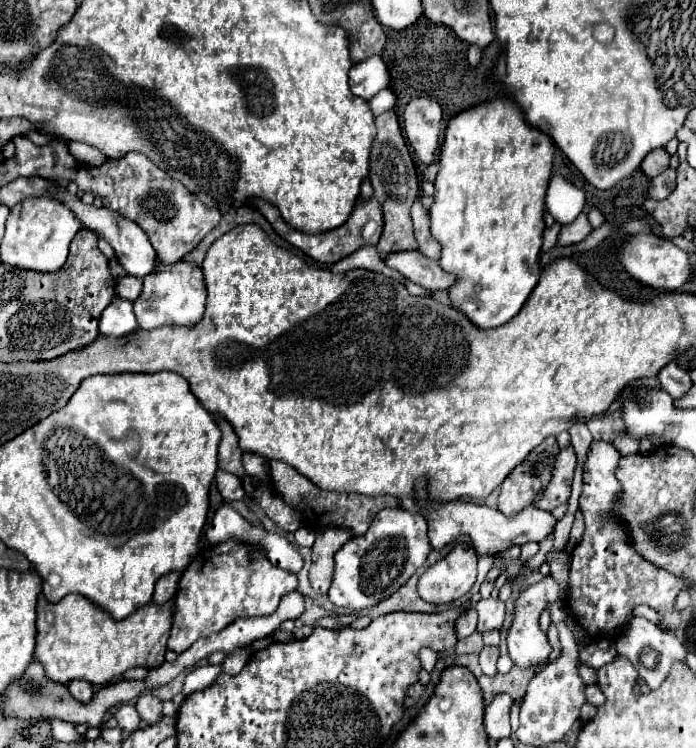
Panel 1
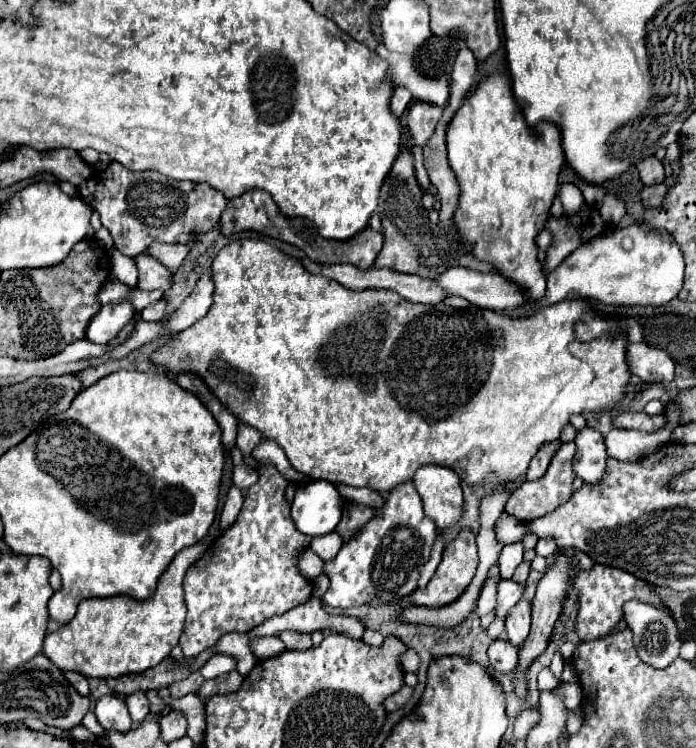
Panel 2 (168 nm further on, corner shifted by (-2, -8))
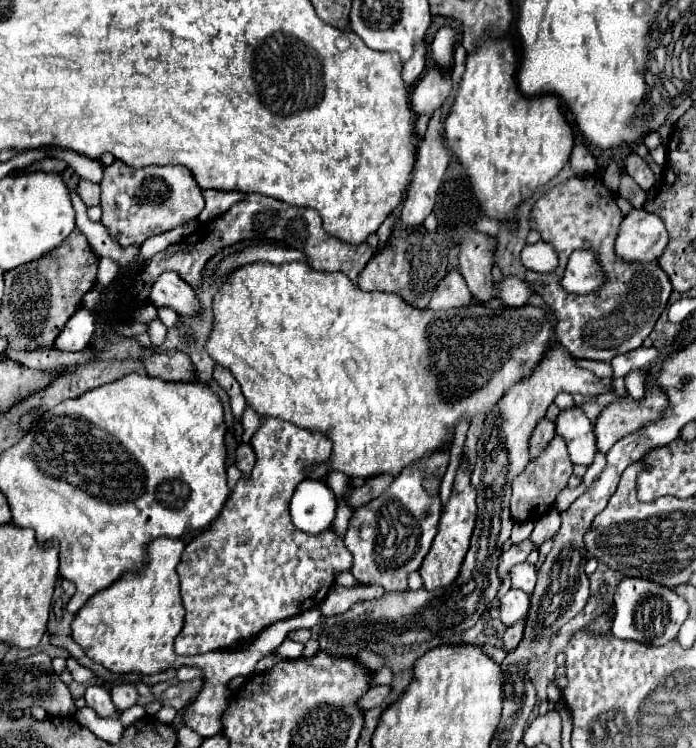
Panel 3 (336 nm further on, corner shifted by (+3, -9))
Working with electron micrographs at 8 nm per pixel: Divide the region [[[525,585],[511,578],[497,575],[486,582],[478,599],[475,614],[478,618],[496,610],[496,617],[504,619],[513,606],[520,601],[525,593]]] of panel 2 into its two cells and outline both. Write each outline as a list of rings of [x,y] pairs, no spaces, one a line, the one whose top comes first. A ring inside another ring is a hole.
[[[497,575],[486,582],[483,586],[482,593],[478,599],[478,605],[476,606],[475,614],[478,618],[487,615],[490,611],[496,610],[497,605],[497,592],[499,583],[502,583],[504,578],[501,575]]]
[[[504,578],[499,583],[497,592],[496,617],[504,619],[513,606],[520,601],[525,593],[525,585],[517,583],[511,578]]]

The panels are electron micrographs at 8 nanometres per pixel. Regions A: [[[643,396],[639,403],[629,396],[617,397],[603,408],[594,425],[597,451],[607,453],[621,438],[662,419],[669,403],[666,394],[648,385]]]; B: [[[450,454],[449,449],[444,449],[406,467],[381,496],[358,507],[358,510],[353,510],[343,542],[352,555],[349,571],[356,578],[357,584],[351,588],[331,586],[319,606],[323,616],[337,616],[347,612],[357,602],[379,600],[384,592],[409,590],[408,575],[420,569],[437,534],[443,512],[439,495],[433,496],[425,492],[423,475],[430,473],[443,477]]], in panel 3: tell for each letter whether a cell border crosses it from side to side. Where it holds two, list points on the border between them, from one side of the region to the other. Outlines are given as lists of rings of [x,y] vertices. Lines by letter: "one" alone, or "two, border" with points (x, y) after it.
A: one
B: two, border (357, 584), (377, 584), (384, 591)

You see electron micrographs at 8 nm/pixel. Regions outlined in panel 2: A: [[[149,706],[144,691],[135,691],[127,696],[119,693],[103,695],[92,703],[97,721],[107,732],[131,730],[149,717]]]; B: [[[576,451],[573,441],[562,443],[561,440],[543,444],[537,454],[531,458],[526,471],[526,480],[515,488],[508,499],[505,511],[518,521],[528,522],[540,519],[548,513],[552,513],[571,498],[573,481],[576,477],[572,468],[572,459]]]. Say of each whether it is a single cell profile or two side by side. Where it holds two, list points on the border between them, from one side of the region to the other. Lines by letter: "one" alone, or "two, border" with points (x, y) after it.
A: two, border (124, 696), (124, 703), (130, 718), (135, 724)
B: two, border (562, 443), (550, 458), (546, 471), (536, 479), (526, 480)

